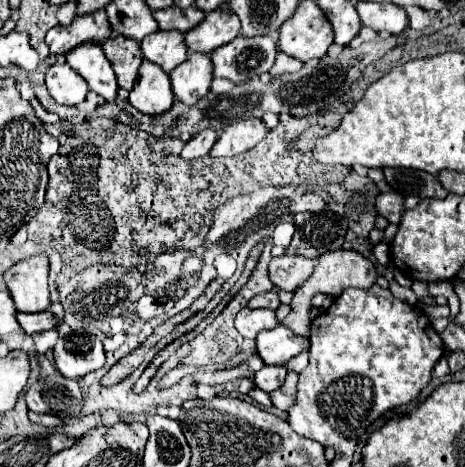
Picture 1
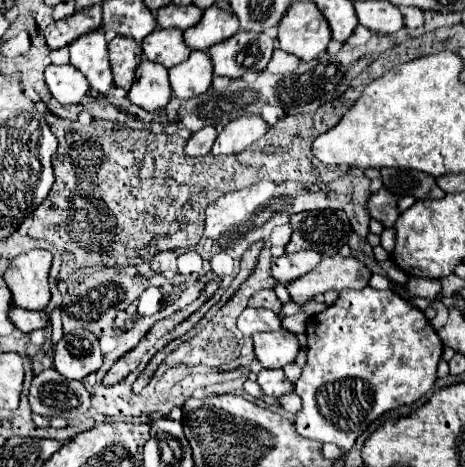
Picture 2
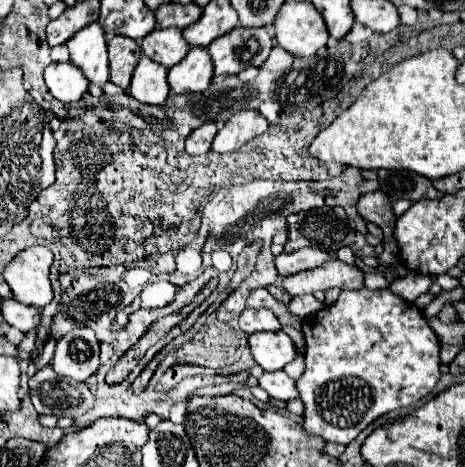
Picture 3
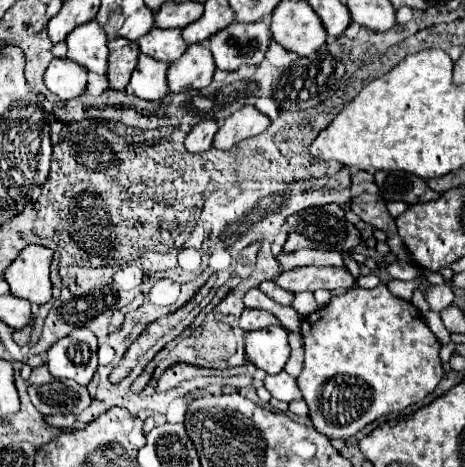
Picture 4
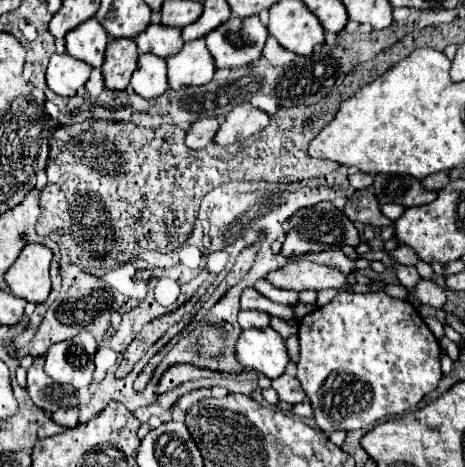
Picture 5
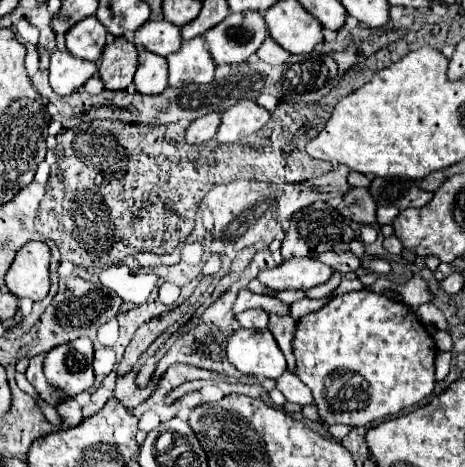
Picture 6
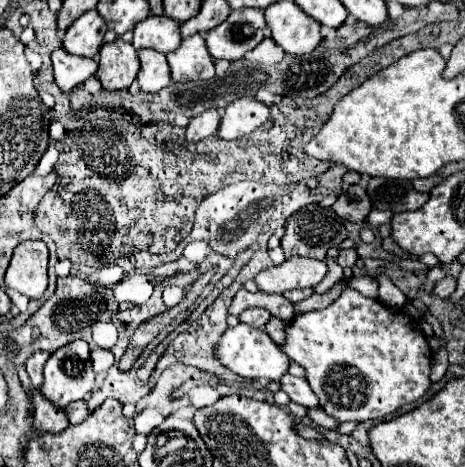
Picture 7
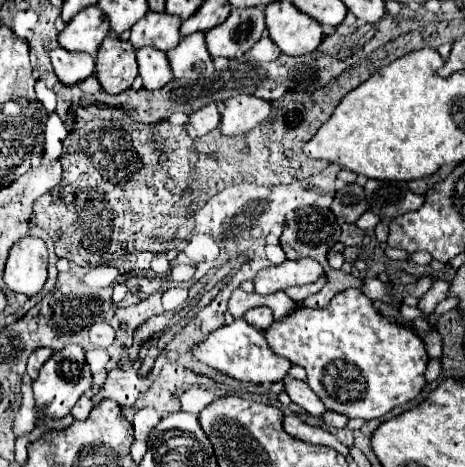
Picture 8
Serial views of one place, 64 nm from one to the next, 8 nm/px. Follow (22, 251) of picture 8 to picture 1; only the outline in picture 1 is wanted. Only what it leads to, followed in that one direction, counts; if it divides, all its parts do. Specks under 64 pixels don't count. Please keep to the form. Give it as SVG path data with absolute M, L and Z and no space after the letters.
M34 254L16 262L4 274L16 310L42 312L50 306L48 292L48 256Z

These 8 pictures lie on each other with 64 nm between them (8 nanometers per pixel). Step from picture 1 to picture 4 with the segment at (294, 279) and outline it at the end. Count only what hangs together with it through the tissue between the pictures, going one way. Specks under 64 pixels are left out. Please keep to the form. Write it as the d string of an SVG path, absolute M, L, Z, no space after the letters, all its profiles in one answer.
M298 250L292 254L278 254L278 262L282 270L298 268L298 266L338 266L346 268L340 252L322 252L322 250Z

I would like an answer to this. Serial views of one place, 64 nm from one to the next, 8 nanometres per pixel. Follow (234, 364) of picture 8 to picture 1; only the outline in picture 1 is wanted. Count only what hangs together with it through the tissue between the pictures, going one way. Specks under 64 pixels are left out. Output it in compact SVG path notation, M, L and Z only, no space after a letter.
M278 324L256 336L256 352L268 366L284 366L290 358L308 348L308 338L294 334L290 328Z

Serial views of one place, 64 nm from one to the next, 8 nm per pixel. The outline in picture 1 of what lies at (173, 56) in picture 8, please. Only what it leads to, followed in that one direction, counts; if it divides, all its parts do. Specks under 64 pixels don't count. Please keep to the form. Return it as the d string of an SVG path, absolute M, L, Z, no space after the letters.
M192 52L180 66L170 72L172 92L178 102L196 104L210 90L212 60L204 52Z

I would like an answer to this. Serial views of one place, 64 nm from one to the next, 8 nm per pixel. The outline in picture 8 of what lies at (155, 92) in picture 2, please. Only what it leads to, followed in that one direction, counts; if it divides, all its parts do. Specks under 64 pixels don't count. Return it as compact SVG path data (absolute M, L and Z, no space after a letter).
M140 48L136 50L136 58L146 90L158 90L172 80L172 70L168 68L168 58L164 52L156 48Z

